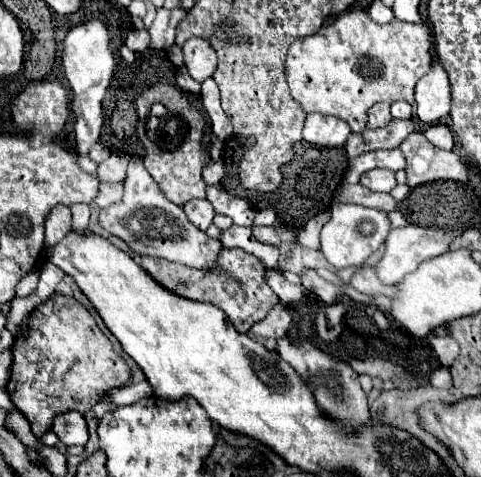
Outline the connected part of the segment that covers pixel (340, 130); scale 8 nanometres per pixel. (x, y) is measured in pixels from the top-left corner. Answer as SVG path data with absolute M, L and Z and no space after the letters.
M310 113L302 131L304 141L320 147L342 147L348 135L350 127L342 119L322 113Z

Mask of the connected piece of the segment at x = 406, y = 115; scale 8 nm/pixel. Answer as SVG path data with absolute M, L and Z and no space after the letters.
M396 101L390 105L390 113L394 119L410 119L412 107L406 101Z

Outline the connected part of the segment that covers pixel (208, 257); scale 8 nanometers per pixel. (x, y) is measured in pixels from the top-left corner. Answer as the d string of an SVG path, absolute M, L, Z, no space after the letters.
M132 157L128 165L128 175L124 183L124 199L112 207L102 209L100 225L112 235L120 237L128 243L128 247L138 255L154 255L174 263L182 263L202 271L216 271L218 251L222 251L222 243L218 239L210 239L206 233L198 231L198 227L190 225L186 213L180 205L170 203L150 173L142 167L140 157Z

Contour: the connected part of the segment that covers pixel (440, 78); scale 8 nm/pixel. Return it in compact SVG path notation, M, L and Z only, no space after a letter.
M438 61L432 69L416 83L417 117L425 124L434 124L450 113L450 85L448 75Z

